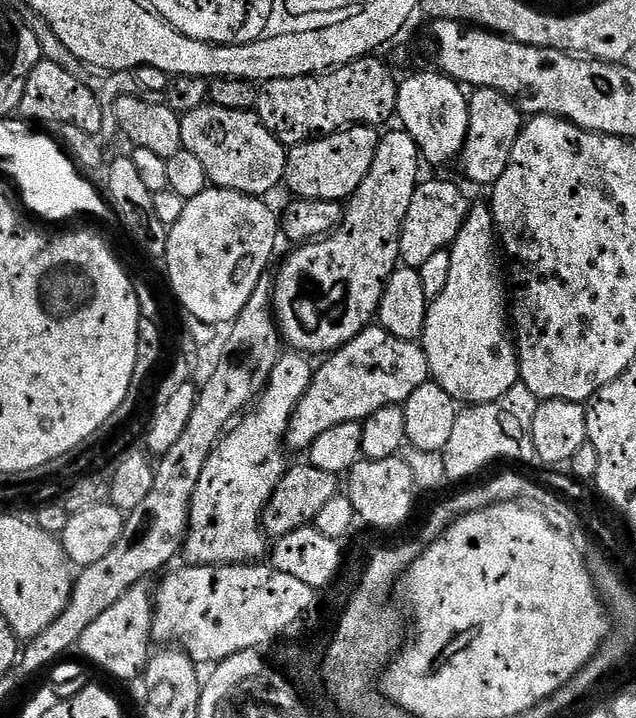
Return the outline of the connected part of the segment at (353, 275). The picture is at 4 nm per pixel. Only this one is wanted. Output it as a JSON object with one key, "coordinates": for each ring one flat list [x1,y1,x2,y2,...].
{"coordinates":[[403,130,395,131,377,139,376,151,372,154,372,165,368,167,368,172,356,187,356,191,348,197,338,229,323,238,293,247,296,249,280,264,280,273,276,276,276,289,272,292,272,308,276,311,274,324,278,329,279,339,285,340,292,347,289,349,297,353,335,352,366,327,364,316,371,317,375,313,386,279,384,267,388,264,388,243,391,240,393,243,397,235,404,206,408,203,408,197,418,180,416,160,421,159,420,151,410,134]]}

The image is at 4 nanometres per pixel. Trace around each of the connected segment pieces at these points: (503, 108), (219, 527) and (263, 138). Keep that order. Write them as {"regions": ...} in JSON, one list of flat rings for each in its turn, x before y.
{"regions":[[[477,88,471,95,467,97,468,130,464,135,458,162,466,179,491,186,500,176,501,161,505,159,510,141,522,127,522,113,508,97,489,88]],[[288,354,292,356,284,356,280,361,277,362,276,365,272,368,272,373,268,376,268,385,264,388,264,393,260,396,260,401,256,404,256,409,253,410,252,413,249,414,248,417,245,418,244,421,239,424,239,422,233,423,231,427,227,429,221,435,220,439,216,441,212,446,212,453,208,455,204,460,204,465,200,468,200,473,194,478,194,483,196,484,192,488,192,497,188,500,188,508,186,507,186,531,182,536,182,556,185,556,185,561,188,564,246,564,249,562,256,562,261,559,260,556,265,555,266,552,266,540,264,544,264,540,260,537,260,532,256,529,256,516,258,520,258,508,256,512,255,504,256,499,260,496,260,491,263,490,264,487,271,485,273,481,277,479,285,471,286,463,284,464,284,456,280,453,280,440,282,444,282,439,286,434,286,427,288,426,291,415,299,403,300,396,304,391,308,389,308,381,312,378,312,373,314,371,313,365,308,365,303,355,300,354]],[[205,106,183,113,178,123,183,151,194,154,201,163,209,185,259,197,264,194,260,192,266,191,275,180,277,183,277,172,282,164,282,145,262,127,255,111,239,112]]]}

